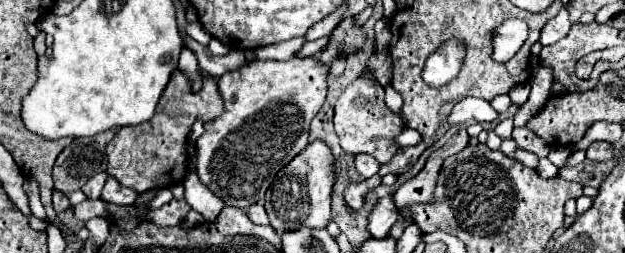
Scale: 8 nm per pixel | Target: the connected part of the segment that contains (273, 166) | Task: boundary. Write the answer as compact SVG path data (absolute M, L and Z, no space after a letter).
M293 57L289 61L251 61L239 71L225 73L217 83L225 101L225 111L211 123L205 123L205 133L197 141L197 175L225 205L245 209L253 203L261 203L265 191L273 183L279 169L283 169L301 149L307 145L309 123L319 113L327 97L329 65L317 57Z

